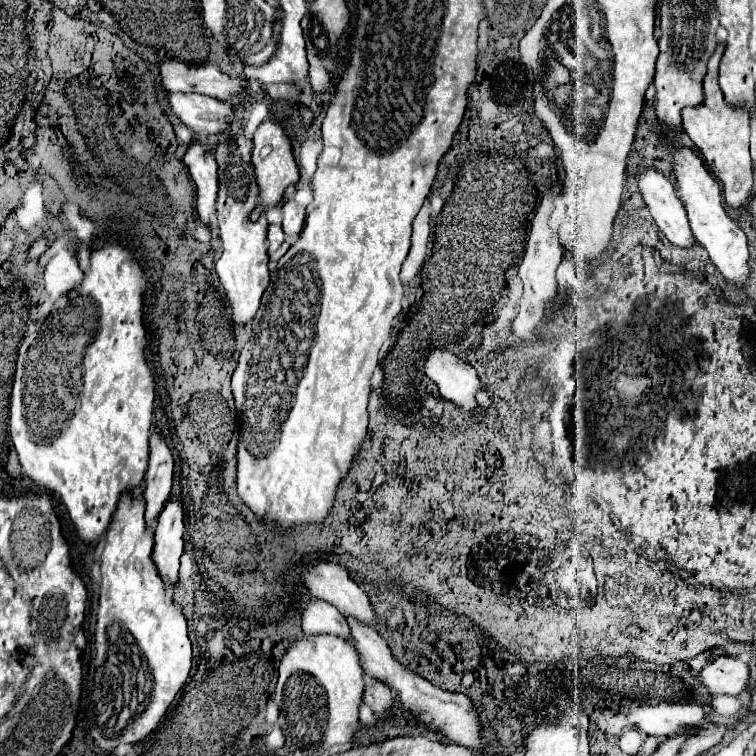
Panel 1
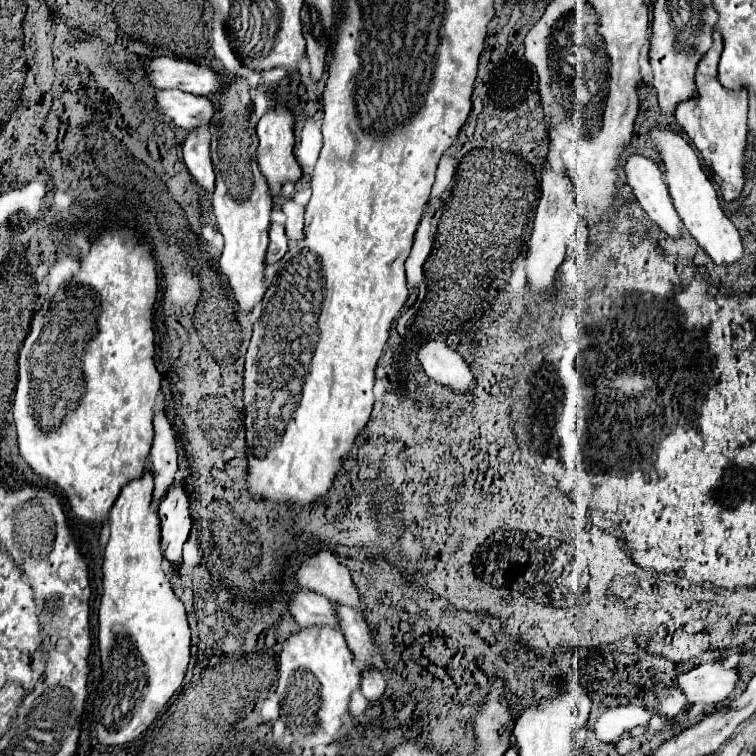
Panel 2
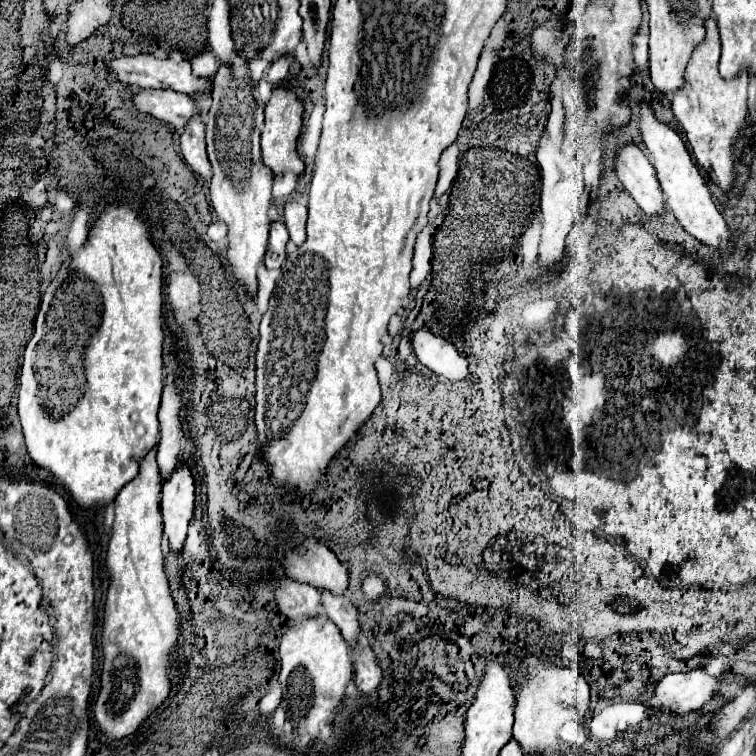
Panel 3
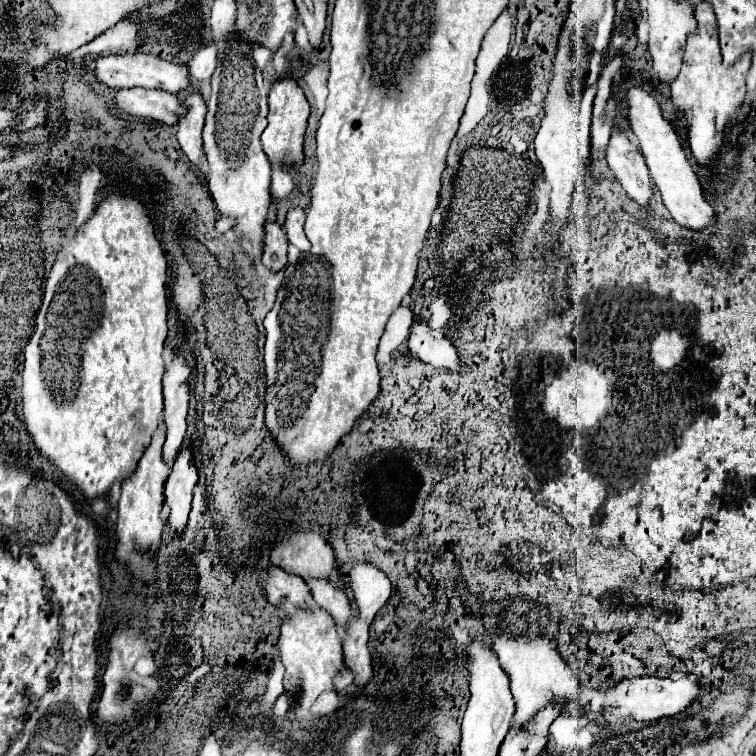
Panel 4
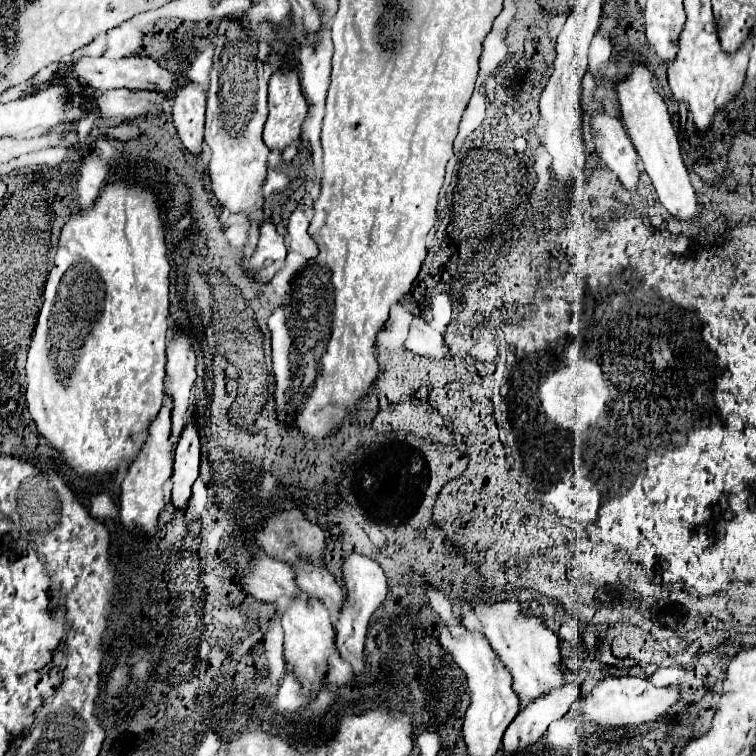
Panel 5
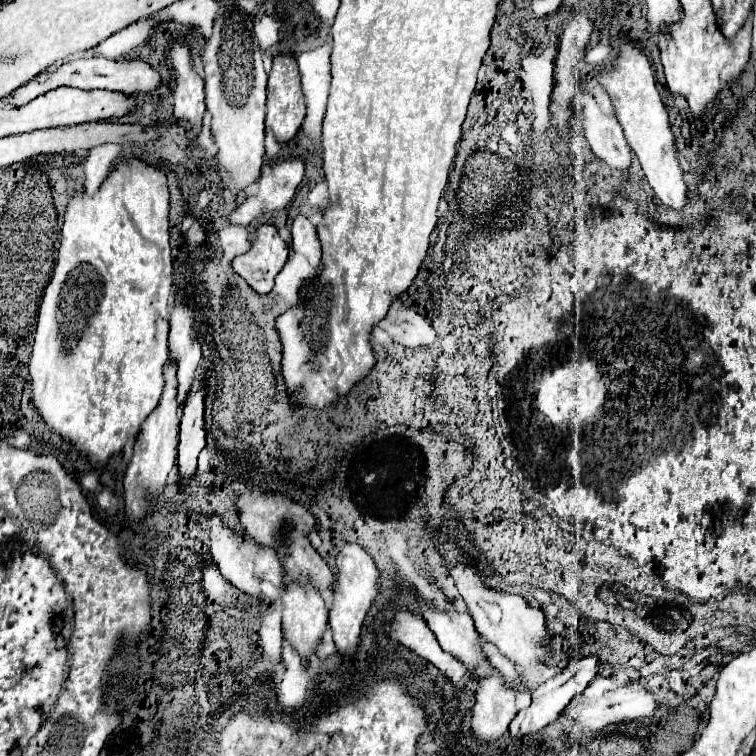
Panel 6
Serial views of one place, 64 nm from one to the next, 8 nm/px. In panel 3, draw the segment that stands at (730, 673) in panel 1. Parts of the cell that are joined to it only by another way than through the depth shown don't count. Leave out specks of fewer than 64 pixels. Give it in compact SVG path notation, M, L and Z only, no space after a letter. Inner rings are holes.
M696 668L680 674L666 674L654 688L654 698L660 704L652 704L656 710L670 708L676 714L686 714L690 710L698 710L710 700L716 698L720 686L726 678L710 676L704 668ZM672 702L672 706L668 706Z

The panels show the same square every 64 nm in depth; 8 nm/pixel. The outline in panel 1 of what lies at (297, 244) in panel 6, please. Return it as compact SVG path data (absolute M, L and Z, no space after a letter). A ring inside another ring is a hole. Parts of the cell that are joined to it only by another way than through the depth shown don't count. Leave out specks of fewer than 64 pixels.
M284 202L284 206L282 206L282 228L284 228L286 236L296 238L302 232L304 218L306 218L306 208L302 208L294 202Z

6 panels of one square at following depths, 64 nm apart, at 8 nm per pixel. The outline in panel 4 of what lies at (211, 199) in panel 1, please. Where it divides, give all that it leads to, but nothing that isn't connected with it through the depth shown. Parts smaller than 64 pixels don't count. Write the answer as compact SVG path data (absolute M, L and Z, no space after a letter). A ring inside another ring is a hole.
M190 92L184 96L184 104L188 106L188 112L178 120L178 142L192 166L202 168L204 166L204 148L202 148L202 128L204 128L204 116L206 106L198 92Z

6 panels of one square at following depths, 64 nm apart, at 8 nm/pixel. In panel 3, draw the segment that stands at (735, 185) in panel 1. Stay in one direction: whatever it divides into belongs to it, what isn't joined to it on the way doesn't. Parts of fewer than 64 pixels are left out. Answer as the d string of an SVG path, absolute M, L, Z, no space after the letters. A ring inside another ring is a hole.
M714 20L706 24L706 40L696 48L686 72L686 86L672 98L672 112L682 124L696 162L710 174L712 182L724 192L730 192L736 182L734 170L734 142L738 140L740 128L746 122L746 88L748 76L742 72L734 82L726 82L718 74L720 58L720 36Z

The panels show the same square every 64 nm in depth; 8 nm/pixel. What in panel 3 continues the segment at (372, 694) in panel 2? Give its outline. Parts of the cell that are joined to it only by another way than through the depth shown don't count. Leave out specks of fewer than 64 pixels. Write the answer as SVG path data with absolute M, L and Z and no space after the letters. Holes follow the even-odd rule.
M360 640L354 646L354 668L356 668L356 678L354 684L360 688L364 694L372 694L380 688L382 682L382 668L374 660L374 652L366 644L366 640Z

